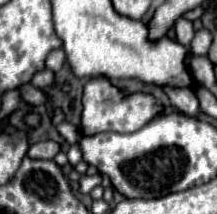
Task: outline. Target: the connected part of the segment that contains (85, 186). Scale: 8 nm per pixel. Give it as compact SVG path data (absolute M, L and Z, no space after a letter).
M94 174L94 176L84 176L82 180L80 180L80 192L84 192L84 194L88 194L92 188L96 188L96 186L100 186L102 184L102 174Z

